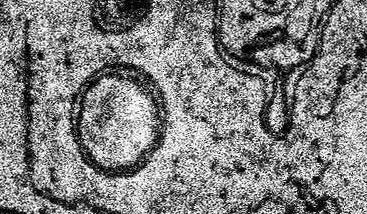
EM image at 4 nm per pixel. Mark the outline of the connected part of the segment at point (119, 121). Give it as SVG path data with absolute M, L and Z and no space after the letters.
M117 62L115 63L115 68L111 68L102 74L100 78L96 78L87 87L85 93L81 95L79 109L75 114L75 121L77 124L77 133L82 136L88 136L88 134L153 134L152 136L159 136L165 124L165 98L161 98L161 90L157 90L157 82L153 82L153 78L149 78L149 74L145 74L145 70L137 70L137 66L125 66L125 62Z

